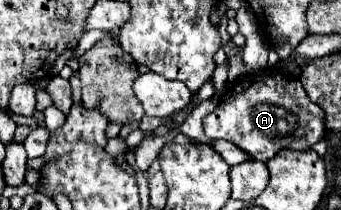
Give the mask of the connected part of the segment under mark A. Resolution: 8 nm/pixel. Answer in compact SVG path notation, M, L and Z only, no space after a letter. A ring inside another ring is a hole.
M259 72L241 76L219 100L217 108L205 116L203 130L209 138L223 138L239 146L253 160L267 162L283 148L309 150L325 138L323 110L313 104L299 78Z

